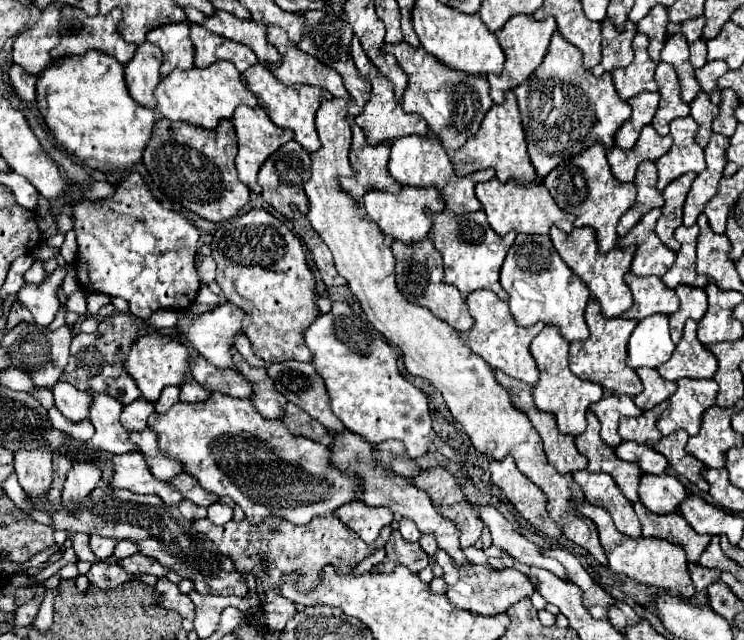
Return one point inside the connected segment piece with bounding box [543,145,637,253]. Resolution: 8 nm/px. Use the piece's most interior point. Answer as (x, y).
(585, 187)

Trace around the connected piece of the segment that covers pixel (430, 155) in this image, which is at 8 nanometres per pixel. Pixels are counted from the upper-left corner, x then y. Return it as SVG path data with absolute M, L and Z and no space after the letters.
M407 135L401 137L397 141L393 141L391 145L391 159L389 159L389 173L395 181L399 181L403 187L437 187L441 191L441 197L447 205L447 209L451 209L453 213L461 215L461 213L469 213L469 211L479 211L481 203L475 195L475 181L487 181L495 175L493 169L485 169L481 171L481 175L477 177L459 177L455 175L449 155L443 149L443 145L439 143L439 139L435 137L419 137L419 135Z

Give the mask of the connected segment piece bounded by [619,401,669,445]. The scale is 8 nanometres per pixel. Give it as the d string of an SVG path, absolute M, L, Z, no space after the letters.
M663 401L657 407L653 407L651 411L643 411L643 415L639 415L639 417L623 419L619 423L619 435L625 441L635 441L639 445L657 443L661 439L661 433L657 431L655 423L657 423L659 415L667 409L667 405L669 405L669 401Z

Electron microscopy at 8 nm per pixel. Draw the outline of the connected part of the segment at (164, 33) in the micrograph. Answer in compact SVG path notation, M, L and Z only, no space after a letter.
M163 25L147 33L147 41L163 51L161 77L167 77L173 69L193 69L195 49L189 37L189 25Z

